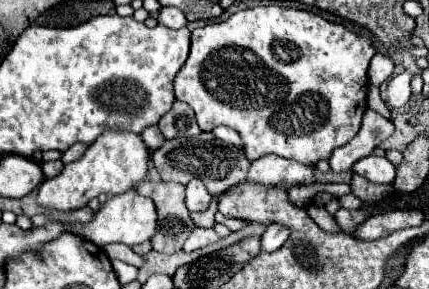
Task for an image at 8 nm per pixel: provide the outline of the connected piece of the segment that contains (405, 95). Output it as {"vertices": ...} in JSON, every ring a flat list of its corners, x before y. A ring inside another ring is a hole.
{"vertices":[[402,72,390,78,388,82,388,104,392,108,402,108,408,100,410,100,410,80,412,74,410,72]]}

